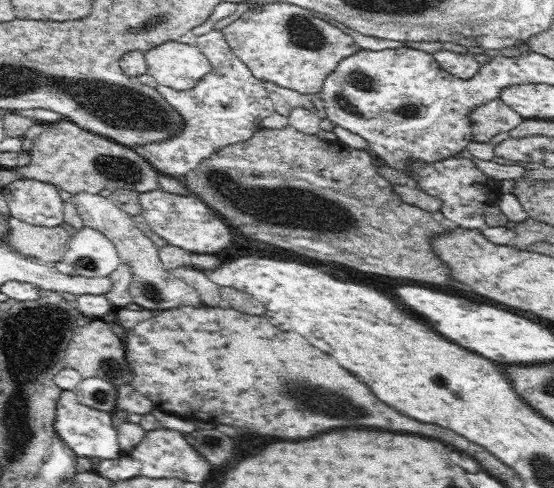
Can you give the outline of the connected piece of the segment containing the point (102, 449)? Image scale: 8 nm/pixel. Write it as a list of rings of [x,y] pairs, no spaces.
[[[63,391],[57,403],[56,421],[52,428],[77,457],[116,460],[124,456],[117,440],[117,428],[112,425],[113,414],[83,406],[73,391]]]

